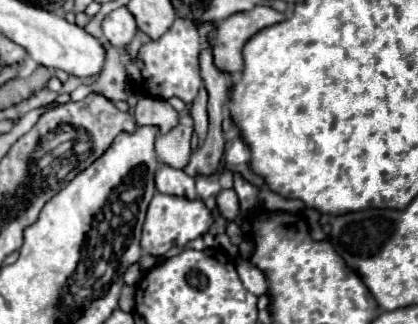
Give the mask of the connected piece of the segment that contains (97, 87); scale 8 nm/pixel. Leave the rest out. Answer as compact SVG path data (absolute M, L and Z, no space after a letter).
M103 42L103 48L105 48L105 66L99 78L93 84L83 84L77 90L73 90L71 100L83 100L89 94L103 94L109 100L127 100L127 96L131 94L129 78L119 60L117 48L109 46L109 42Z

